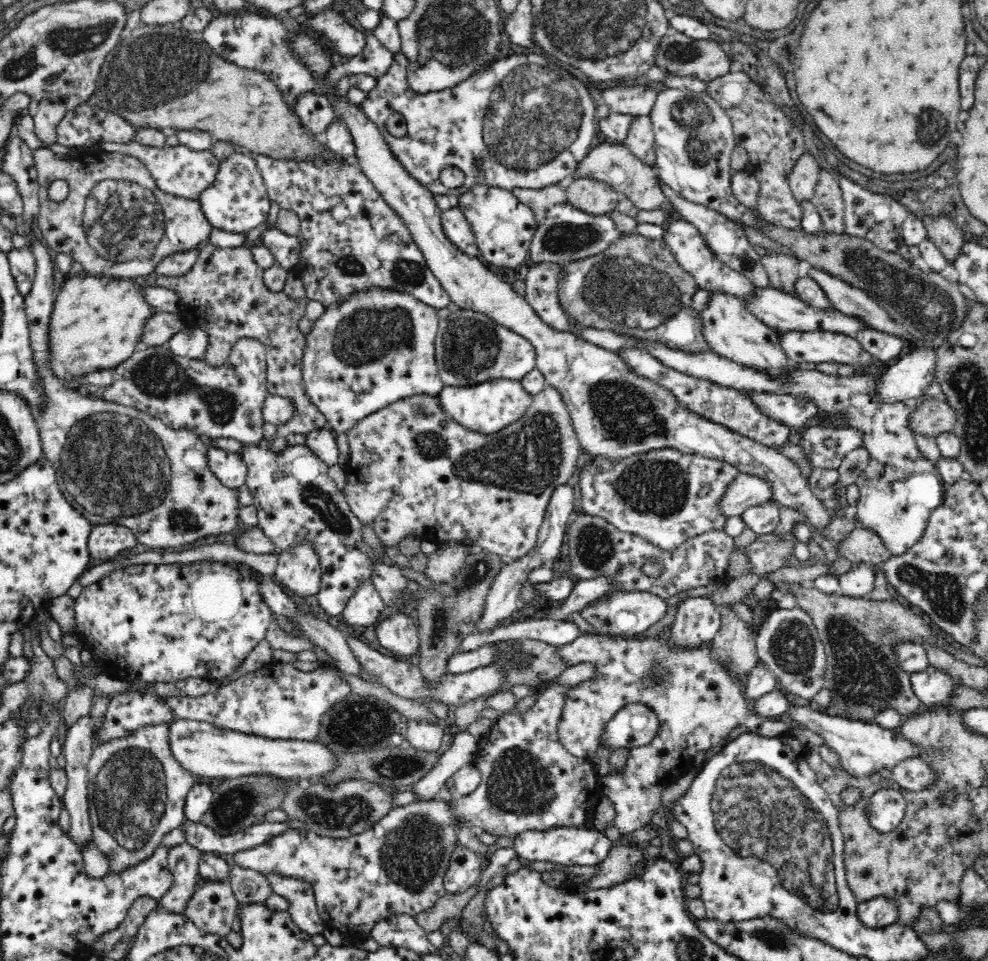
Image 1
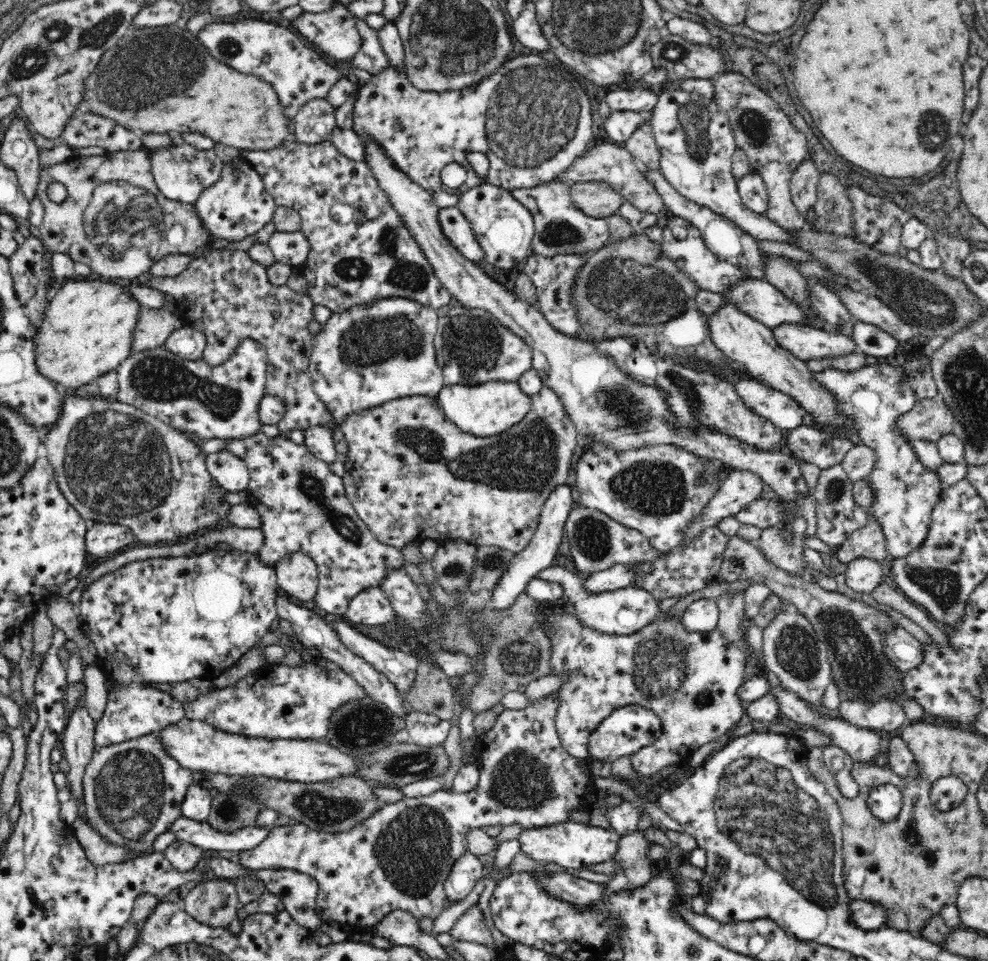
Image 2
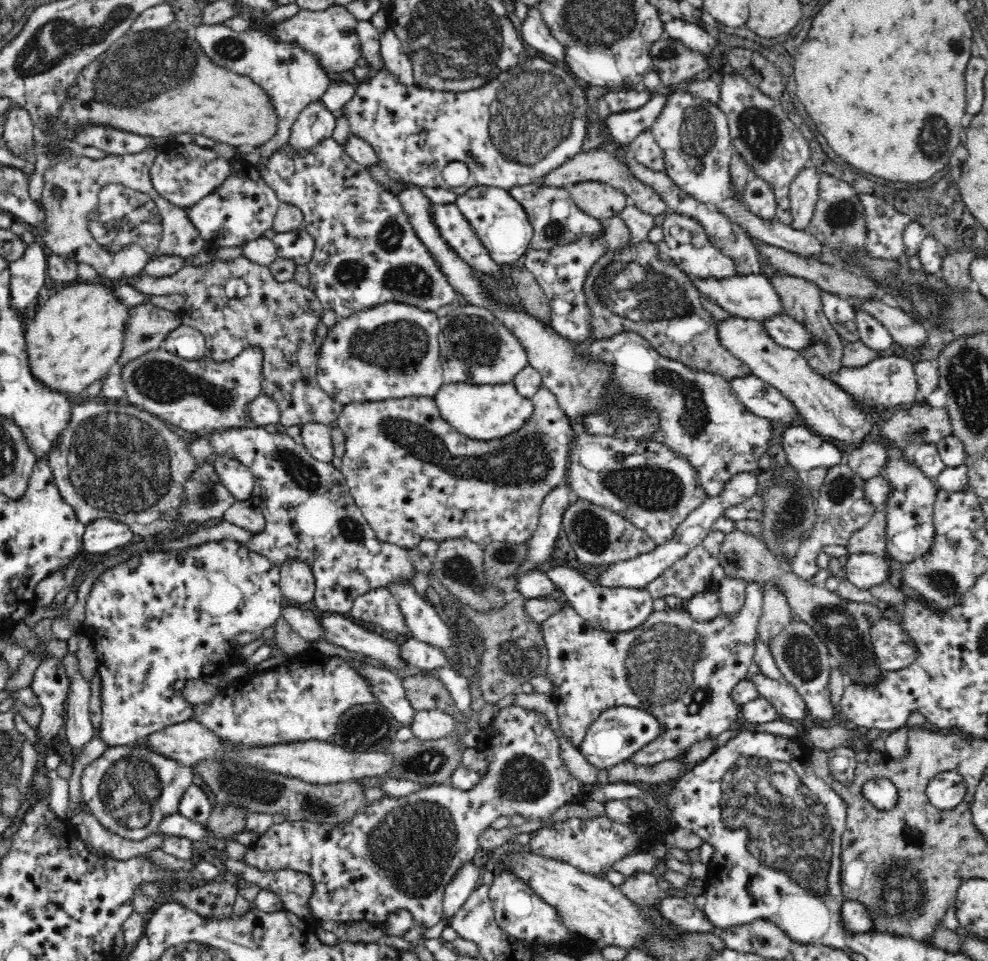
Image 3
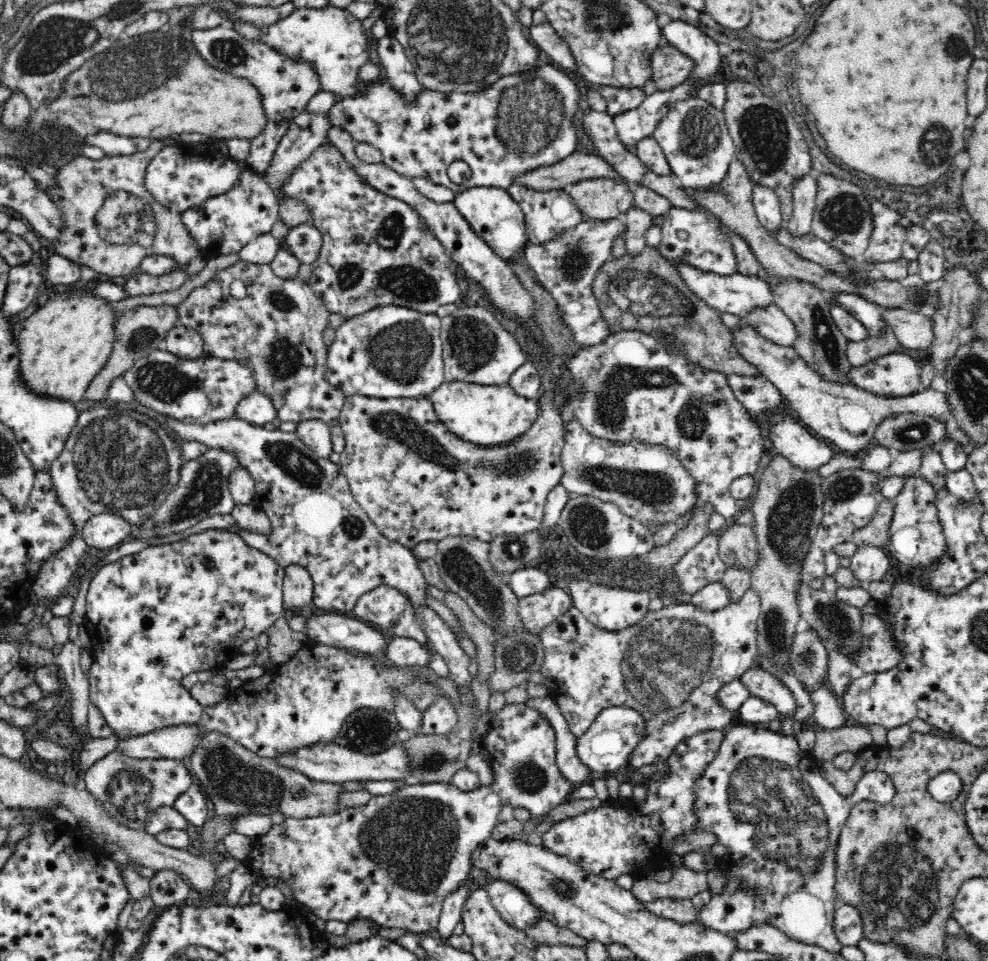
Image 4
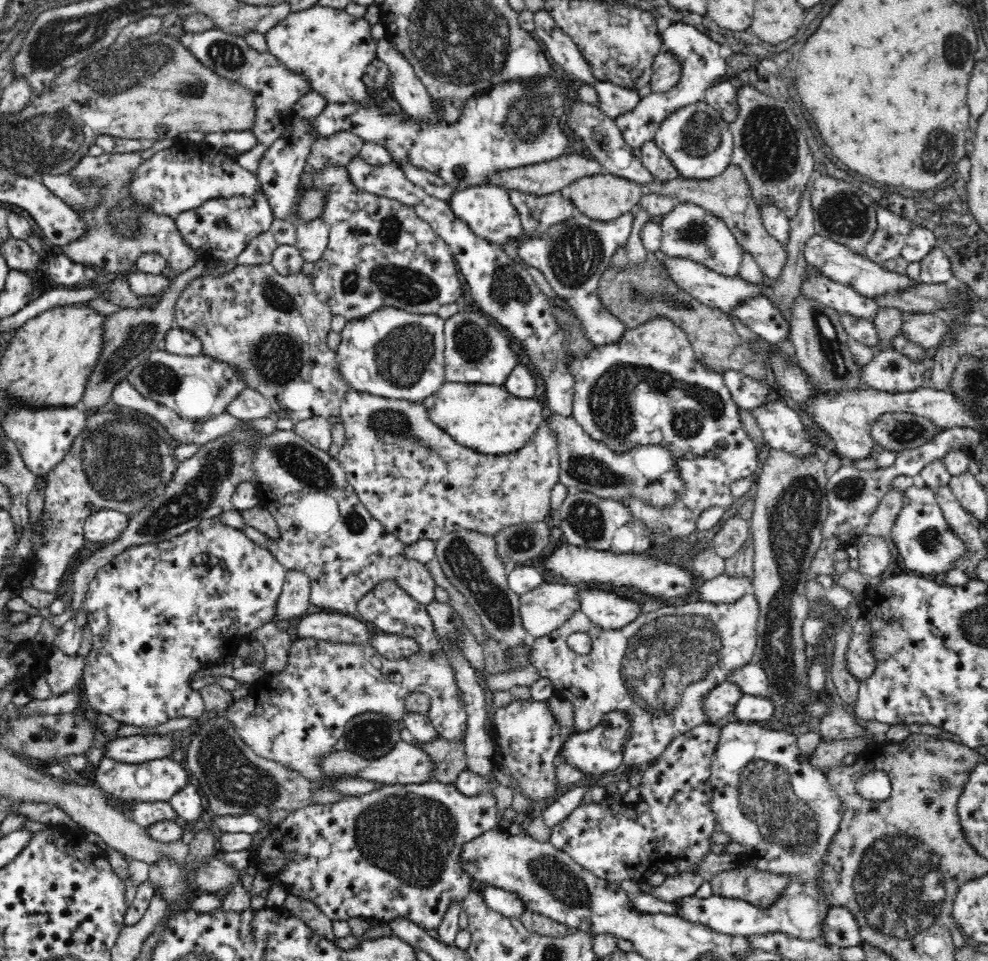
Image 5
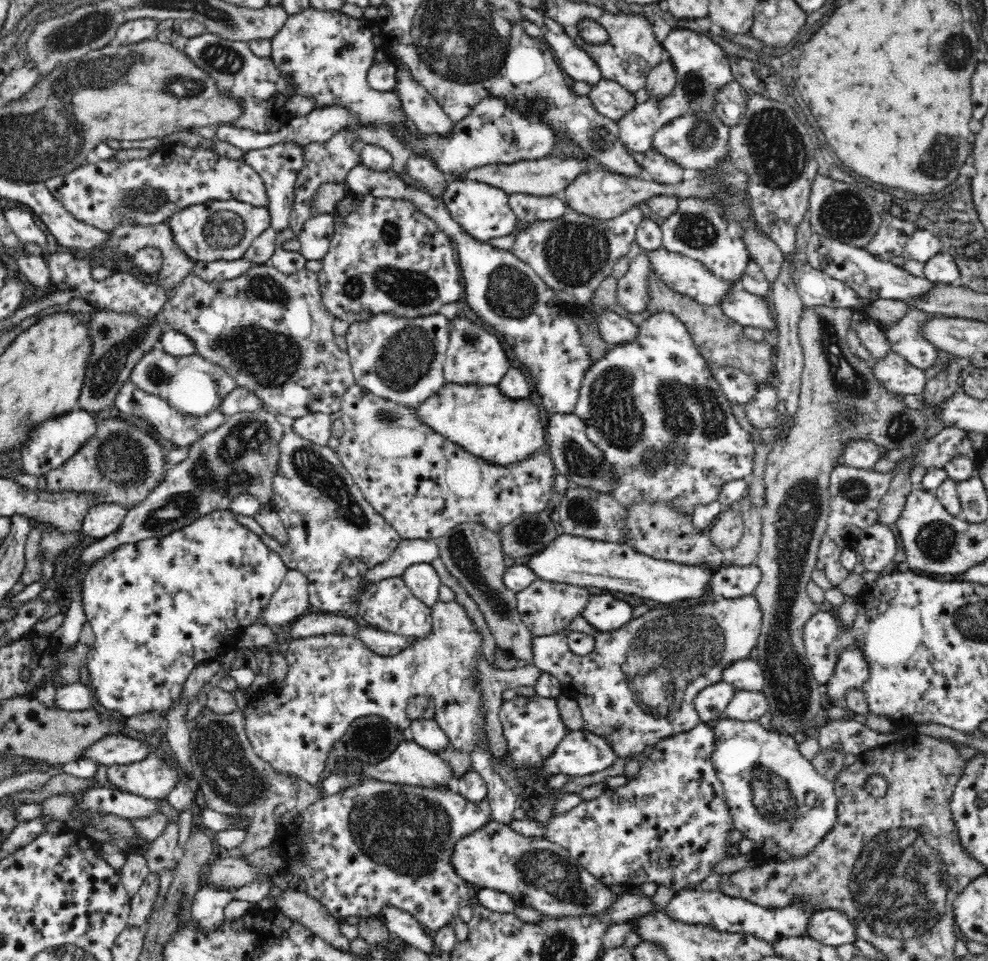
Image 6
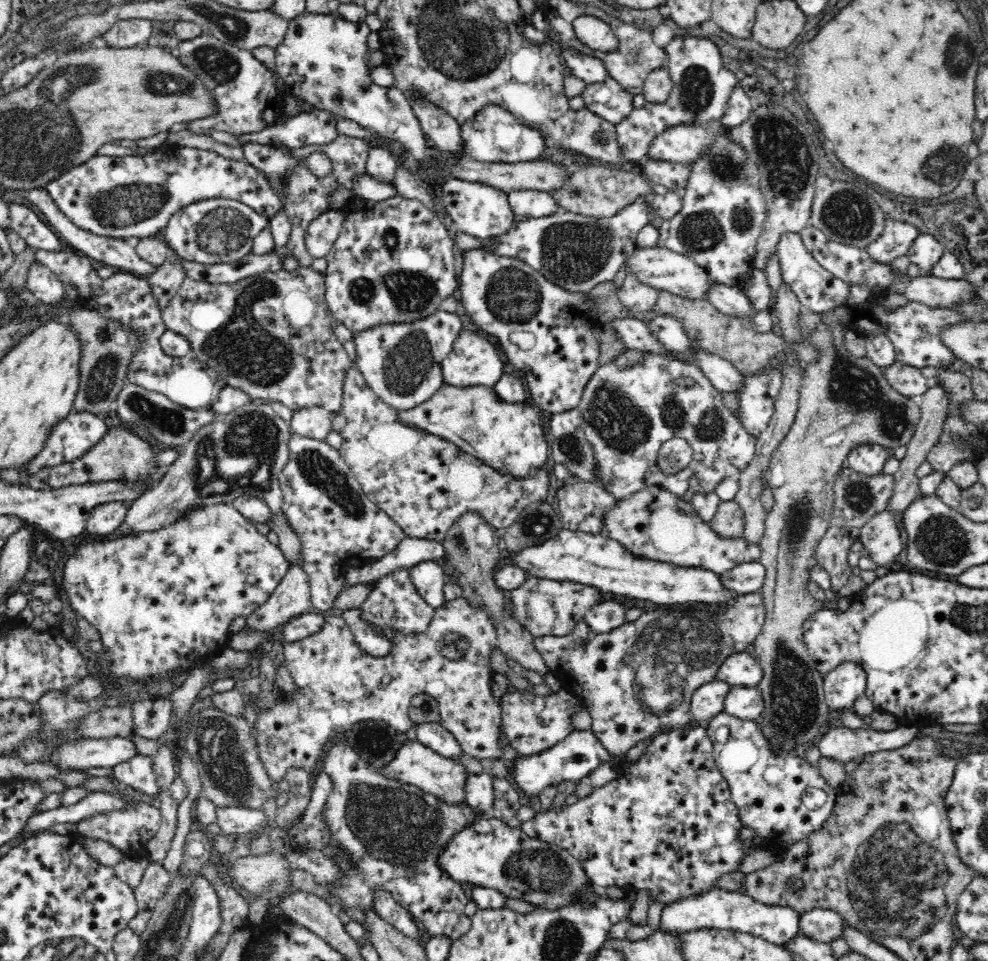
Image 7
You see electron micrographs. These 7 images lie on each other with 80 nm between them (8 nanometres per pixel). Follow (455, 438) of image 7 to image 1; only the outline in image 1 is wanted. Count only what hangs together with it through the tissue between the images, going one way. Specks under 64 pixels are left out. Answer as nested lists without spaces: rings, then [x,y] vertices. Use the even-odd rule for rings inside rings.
[[[507,378],[492,379],[476,385],[445,386],[438,397],[444,412],[450,418],[468,430],[482,434],[500,432],[509,424],[516,422],[522,418],[533,401],[533,395],[524,390],[520,380]]]

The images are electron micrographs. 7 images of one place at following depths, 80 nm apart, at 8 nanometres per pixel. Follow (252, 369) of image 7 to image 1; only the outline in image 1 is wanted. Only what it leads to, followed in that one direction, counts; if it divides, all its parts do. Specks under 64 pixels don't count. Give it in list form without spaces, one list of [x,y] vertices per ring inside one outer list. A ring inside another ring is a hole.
[[[210,242],[200,247],[194,266],[182,276],[158,275],[156,284],[178,293],[181,302],[194,308],[198,320],[209,337],[204,360],[213,367],[229,362],[233,347],[242,338],[254,338],[266,351],[267,390],[274,396],[291,398],[295,404],[295,415],[285,425],[279,426],[268,441],[274,453],[281,453],[292,443],[295,434],[307,435],[312,430],[326,427],[324,415],[304,393],[302,379],[302,352],[306,345],[305,335],[298,329],[300,318],[304,318],[307,298],[296,301],[286,294],[268,290],[263,283],[263,269],[255,260],[251,247],[222,248]]]

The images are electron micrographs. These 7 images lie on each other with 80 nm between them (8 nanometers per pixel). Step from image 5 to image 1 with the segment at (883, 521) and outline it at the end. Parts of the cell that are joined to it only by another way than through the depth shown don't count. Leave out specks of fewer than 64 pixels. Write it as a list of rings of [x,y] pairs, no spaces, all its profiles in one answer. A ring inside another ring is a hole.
[[[860,527],[854,528],[846,536],[838,554],[855,564],[866,563],[870,566],[883,564],[892,556],[878,535]]]

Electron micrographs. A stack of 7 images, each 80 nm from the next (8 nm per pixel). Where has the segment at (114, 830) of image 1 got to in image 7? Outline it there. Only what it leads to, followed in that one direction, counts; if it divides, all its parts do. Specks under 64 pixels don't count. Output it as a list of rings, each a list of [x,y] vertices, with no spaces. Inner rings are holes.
[[[140,754],[113,766],[110,776],[116,783],[126,784],[134,790],[140,790],[140,792],[157,799],[161,788],[154,769],[153,757]]]

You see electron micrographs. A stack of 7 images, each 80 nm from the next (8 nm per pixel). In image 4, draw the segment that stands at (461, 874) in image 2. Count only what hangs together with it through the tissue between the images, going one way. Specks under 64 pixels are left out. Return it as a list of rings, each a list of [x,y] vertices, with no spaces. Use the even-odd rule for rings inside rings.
[[[466,882],[460,884],[456,890],[450,892],[442,902],[441,913],[439,916],[439,923],[436,928],[436,935],[446,939],[452,934],[454,926],[460,922],[460,914],[466,899],[469,897],[470,885]]]

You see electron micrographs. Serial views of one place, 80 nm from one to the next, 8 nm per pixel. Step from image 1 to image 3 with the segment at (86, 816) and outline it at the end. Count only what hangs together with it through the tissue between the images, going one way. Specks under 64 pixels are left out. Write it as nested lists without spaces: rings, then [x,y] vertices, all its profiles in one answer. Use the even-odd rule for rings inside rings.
[[[68,653],[62,660],[68,673],[69,695],[66,699],[66,740],[71,750],[70,762],[73,763],[82,749],[94,738],[95,729],[90,721],[90,687],[78,669],[76,655]]]

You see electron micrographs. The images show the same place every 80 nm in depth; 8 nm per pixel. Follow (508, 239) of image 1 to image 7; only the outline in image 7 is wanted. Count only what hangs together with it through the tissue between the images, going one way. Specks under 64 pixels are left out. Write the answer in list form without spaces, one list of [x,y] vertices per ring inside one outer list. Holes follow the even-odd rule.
[[[448,178],[442,187],[442,200],[447,214],[458,226],[458,230],[474,238],[490,239],[506,234],[517,219],[503,190],[488,186],[486,183]]]

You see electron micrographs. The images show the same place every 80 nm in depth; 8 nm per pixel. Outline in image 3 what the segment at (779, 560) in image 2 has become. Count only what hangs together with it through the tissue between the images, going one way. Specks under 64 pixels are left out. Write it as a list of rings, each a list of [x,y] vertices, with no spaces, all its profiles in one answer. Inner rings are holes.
[[[847,464],[833,466],[826,470],[824,482],[819,486],[816,506],[816,522],[811,531],[810,538],[802,542],[797,554],[790,559],[780,559],[786,568],[799,578],[808,581],[818,571],[816,556],[823,552],[824,546],[836,545],[846,547],[852,534],[864,528],[871,519],[874,505],[864,497],[864,479],[854,475]]]

